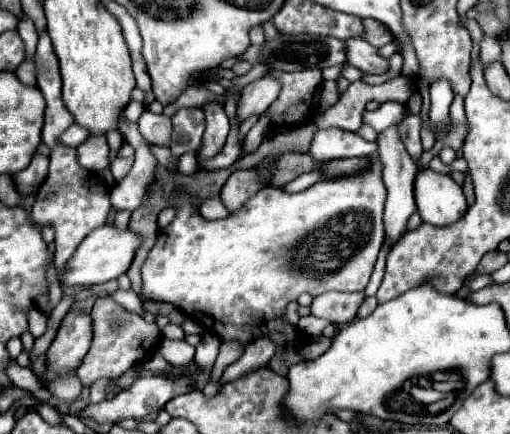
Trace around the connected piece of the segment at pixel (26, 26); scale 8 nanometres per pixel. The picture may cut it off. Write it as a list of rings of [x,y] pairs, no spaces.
[[[27,16],[27,18],[23,18],[23,20],[19,22],[17,30],[19,30],[19,34],[21,34],[23,42],[25,42],[25,52],[27,52],[27,58],[33,58],[33,56],[35,56],[37,38],[39,38],[39,34],[37,34],[37,30],[35,30],[35,24],[33,24],[33,20],[31,20],[29,16]]]

